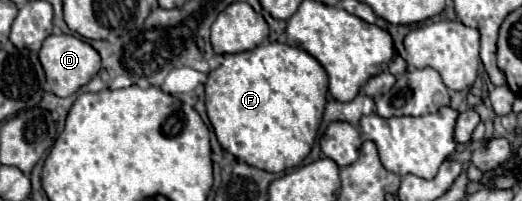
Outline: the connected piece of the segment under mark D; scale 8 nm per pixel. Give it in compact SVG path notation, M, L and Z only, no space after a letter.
M50 35L40 49L40 63L46 73L50 91L58 97L70 97L82 85L86 85L100 71L100 55L94 47L74 35Z

